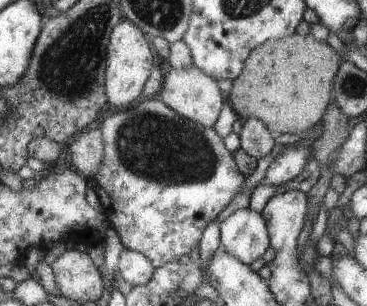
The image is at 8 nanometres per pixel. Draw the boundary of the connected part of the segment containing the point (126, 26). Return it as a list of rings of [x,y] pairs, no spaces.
[[[121,19],[110,32],[106,46],[106,64],[104,70],[105,98],[110,106],[125,107],[141,94],[141,89],[156,64],[157,58],[149,37],[127,19]]]

